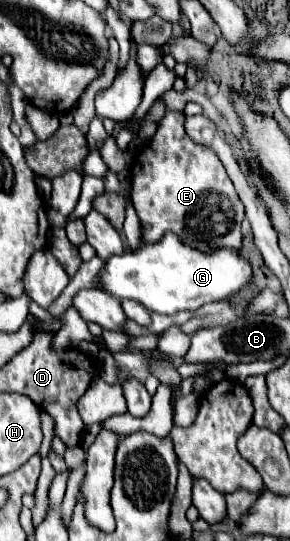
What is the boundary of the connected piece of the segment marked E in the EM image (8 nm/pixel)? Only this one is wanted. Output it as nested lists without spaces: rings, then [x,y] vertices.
[[[167,112],[155,132],[155,136],[145,144],[131,168],[133,182],[133,206],[143,224],[143,242],[159,242],[165,232],[175,232],[185,238],[187,244],[197,246],[199,250],[213,250],[213,246],[241,248],[243,244],[243,204],[229,180],[221,160],[213,156],[213,150],[195,144],[183,130],[183,112]]]

